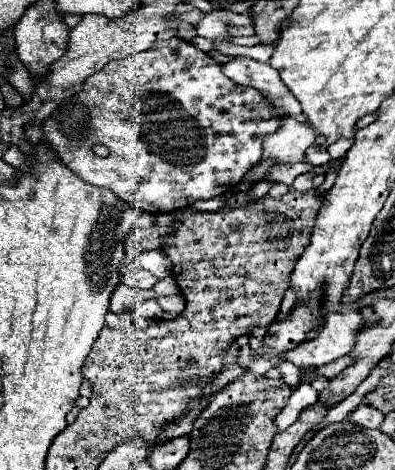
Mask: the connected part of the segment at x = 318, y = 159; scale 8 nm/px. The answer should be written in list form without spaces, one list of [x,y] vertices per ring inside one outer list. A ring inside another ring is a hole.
[[[315,149],[315,151],[307,151],[307,163],[311,163],[311,165],[325,165],[327,161],[329,161],[331,157],[329,157],[329,153],[327,153],[327,149]]]

